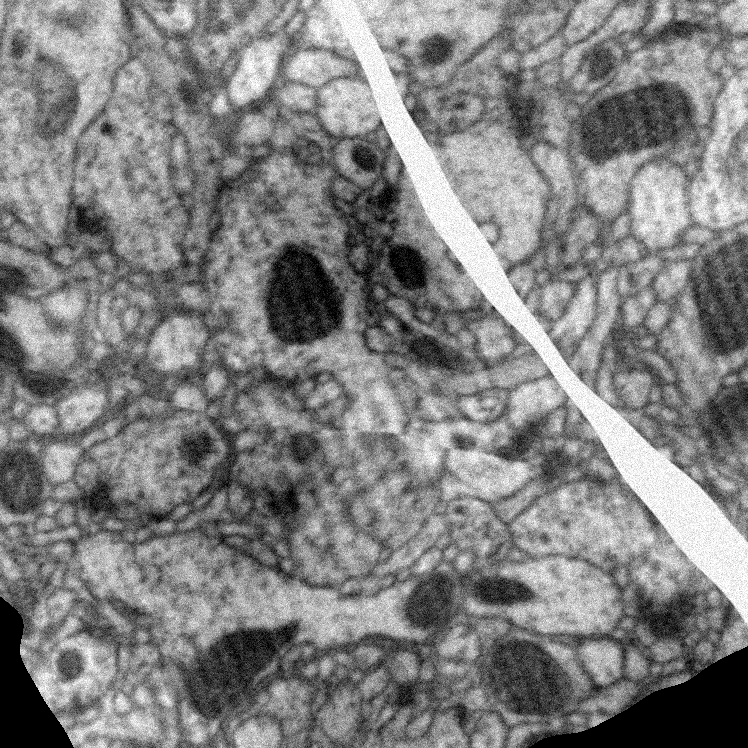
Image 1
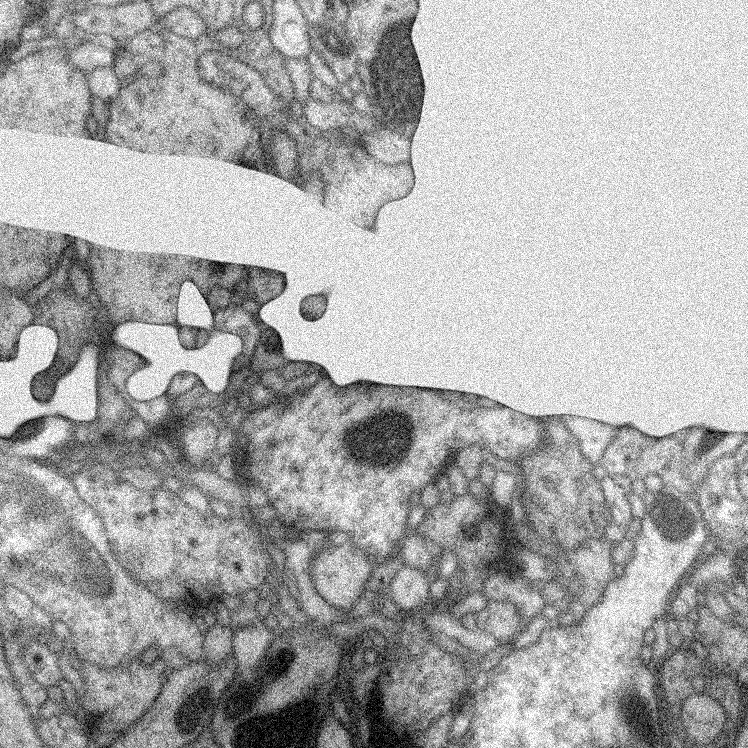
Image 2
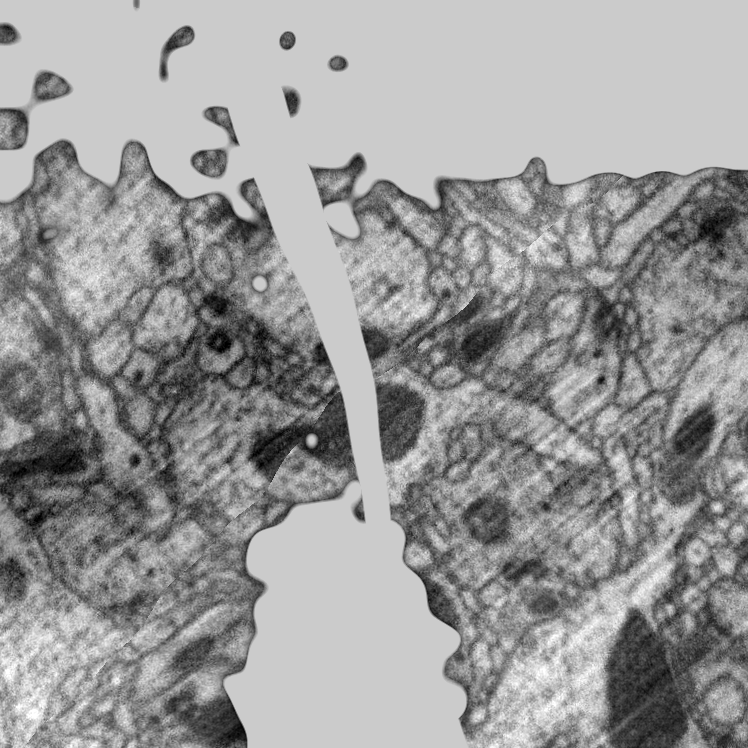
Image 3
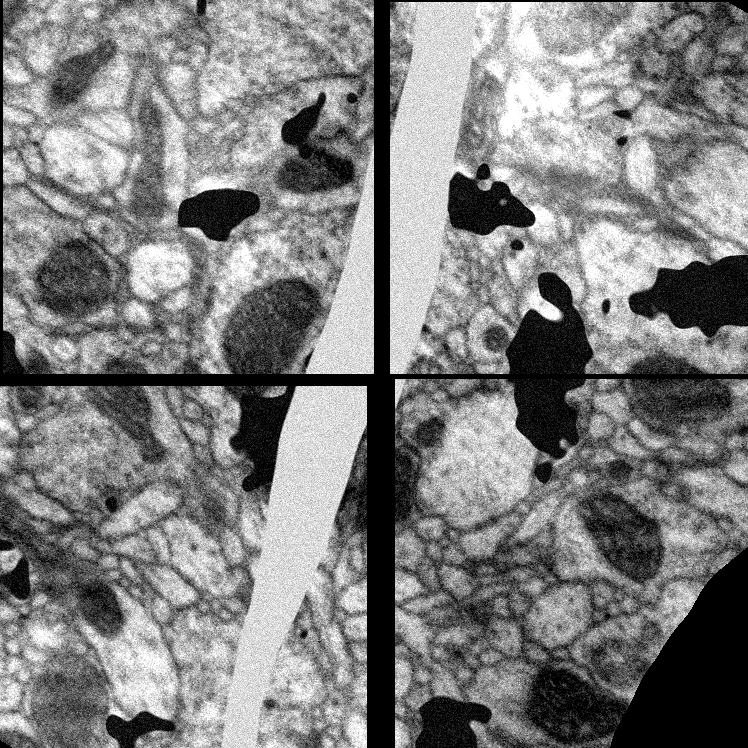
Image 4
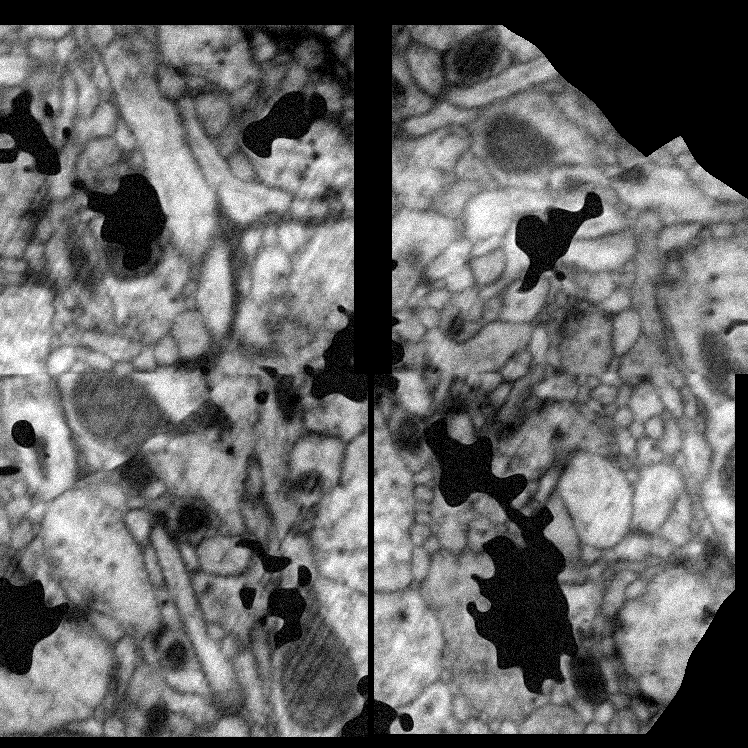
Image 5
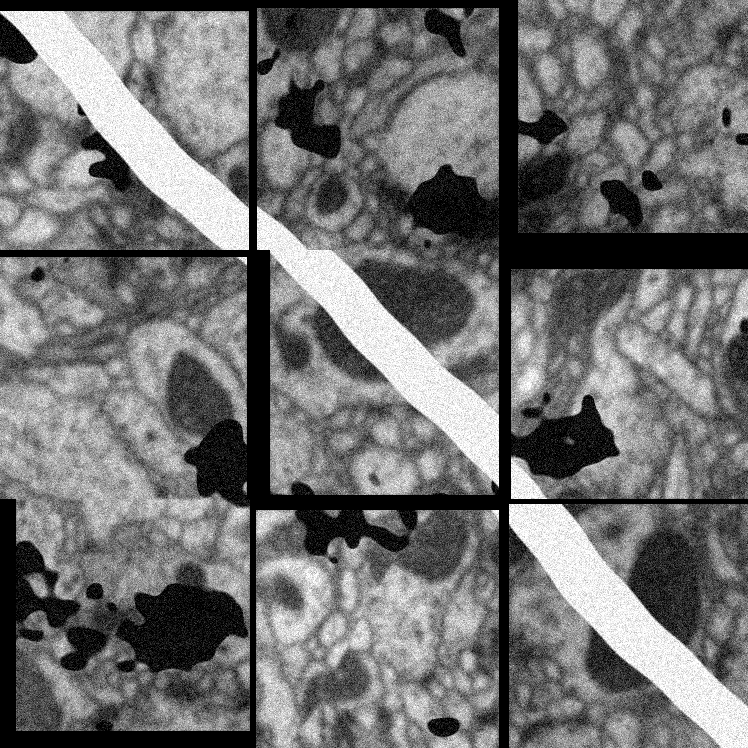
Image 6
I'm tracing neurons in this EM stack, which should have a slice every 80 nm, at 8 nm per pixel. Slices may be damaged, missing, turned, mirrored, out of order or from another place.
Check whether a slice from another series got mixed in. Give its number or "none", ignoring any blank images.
5

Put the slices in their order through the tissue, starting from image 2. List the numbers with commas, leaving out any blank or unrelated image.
2, 1, 3, 4, 6

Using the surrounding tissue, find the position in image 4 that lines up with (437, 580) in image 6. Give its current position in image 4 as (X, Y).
(31, 270)

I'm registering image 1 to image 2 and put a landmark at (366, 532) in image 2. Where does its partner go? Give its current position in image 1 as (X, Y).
(218, 336)

